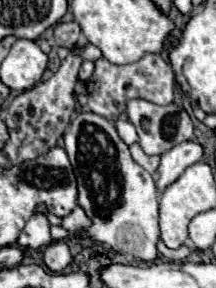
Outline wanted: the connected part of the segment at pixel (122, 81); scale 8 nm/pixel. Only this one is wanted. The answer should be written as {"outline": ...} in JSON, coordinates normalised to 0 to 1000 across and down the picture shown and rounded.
{"outline":[[[676,191],[639,219],[602,226],[528,226],[491,205],[435,212],[435,253],[398,281],[407,316],[407,372],[426,392],[454,392],[491,413],[537,413],[565,399],[565,372],[583,372],[583,344],[657,337],[704,358],[769,365],[806,351],[806,253],[796,233],[741,191]]]}

